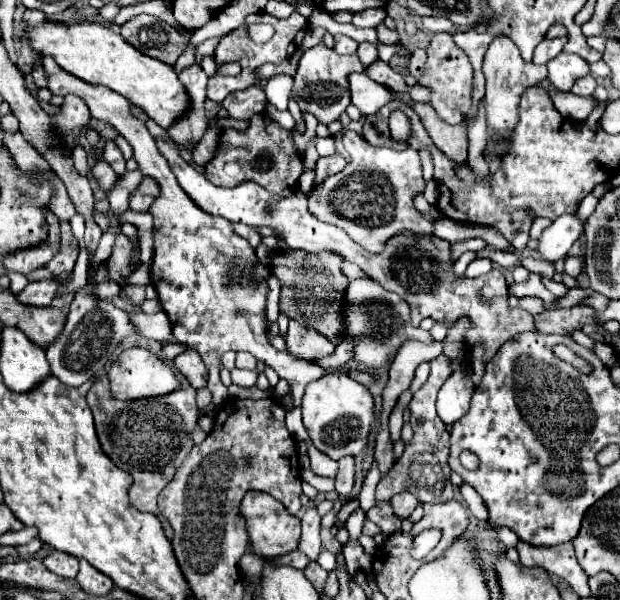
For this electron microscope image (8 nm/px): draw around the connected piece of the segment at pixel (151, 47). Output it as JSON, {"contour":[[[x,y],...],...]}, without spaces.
{"contour":[[[131,21],[121,27],[121,35],[127,37],[129,43],[135,45],[135,49],[139,49],[141,53],[145,53],[153,59],[159,59],[167,65],[175,65],[177,57],[187,47],[191,33],[193,31],[189,31],[189,29],[187,29],[187,33],[179,33],[175,29],[163,31],[161,27],[135,29],[135,27],[131,27]]]}

